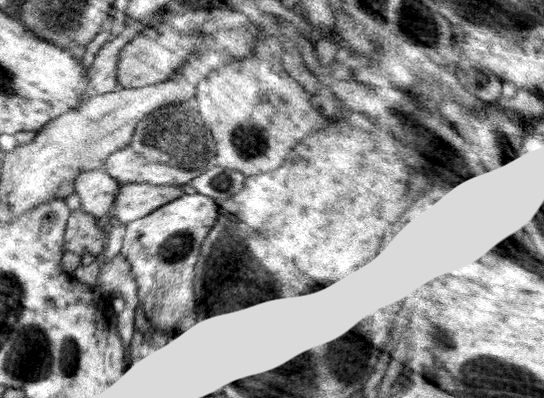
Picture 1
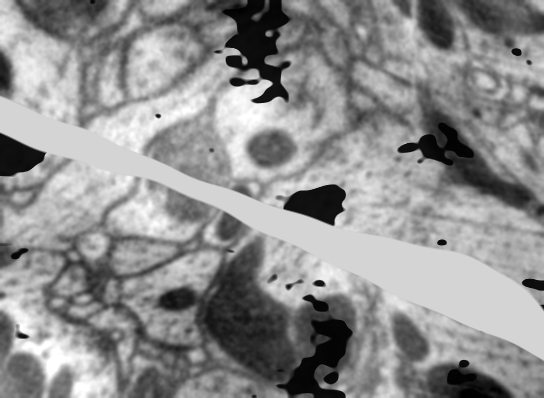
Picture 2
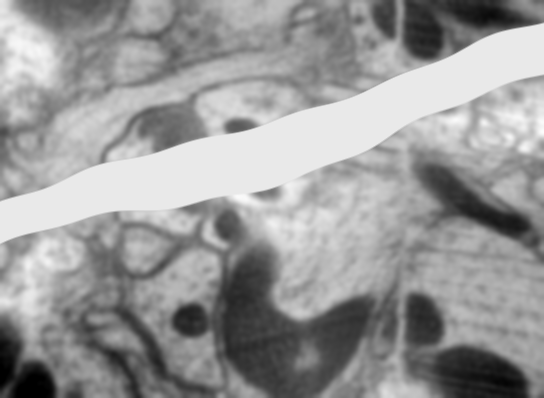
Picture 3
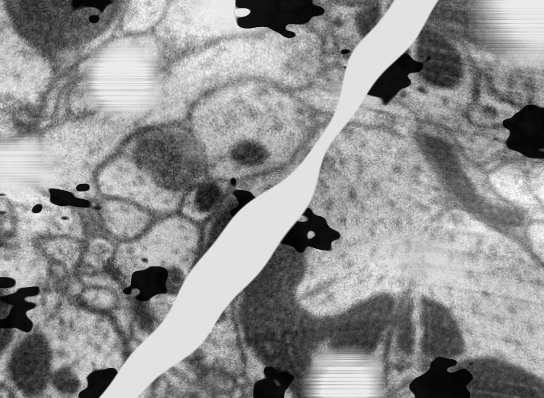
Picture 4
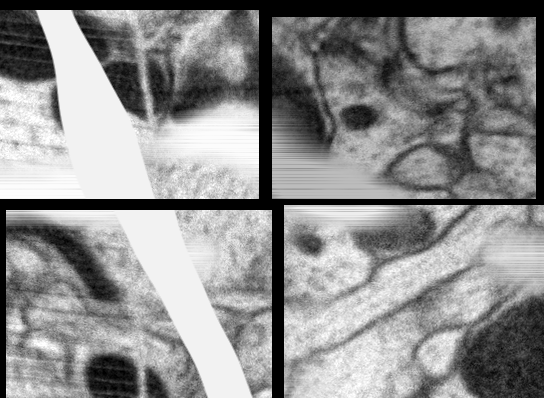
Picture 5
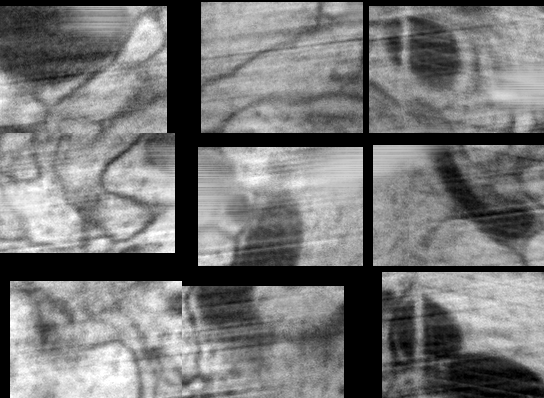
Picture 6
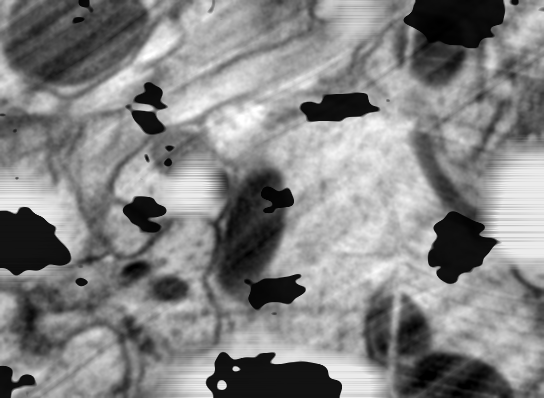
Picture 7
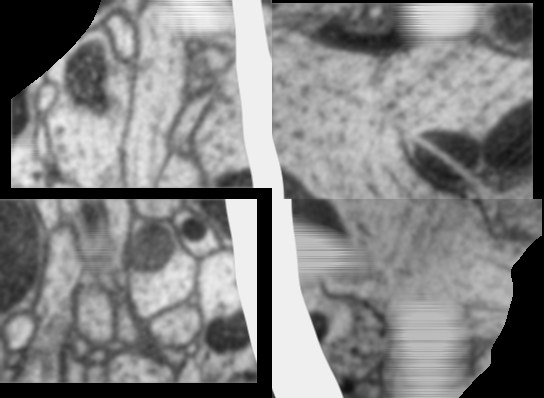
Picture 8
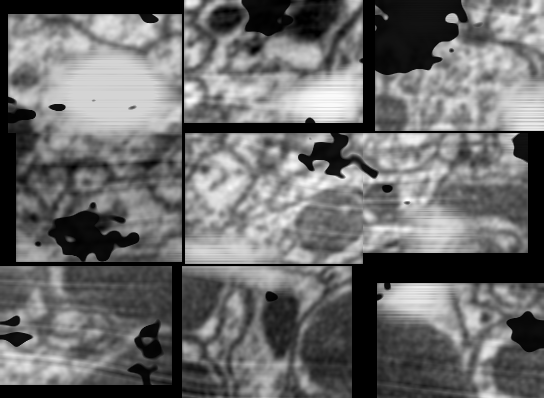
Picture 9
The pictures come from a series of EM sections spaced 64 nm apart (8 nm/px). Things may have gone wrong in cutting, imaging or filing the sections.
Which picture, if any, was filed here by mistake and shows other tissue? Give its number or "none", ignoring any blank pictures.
9

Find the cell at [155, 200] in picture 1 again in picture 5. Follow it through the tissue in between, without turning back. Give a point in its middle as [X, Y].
[423, 167]

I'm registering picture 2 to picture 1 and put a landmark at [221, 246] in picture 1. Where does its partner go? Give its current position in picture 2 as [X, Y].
[226, 296]

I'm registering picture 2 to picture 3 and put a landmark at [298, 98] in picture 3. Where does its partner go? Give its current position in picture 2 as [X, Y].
[331, 83]

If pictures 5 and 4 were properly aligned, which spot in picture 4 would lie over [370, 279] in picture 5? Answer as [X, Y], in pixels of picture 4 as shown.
[193, 105]

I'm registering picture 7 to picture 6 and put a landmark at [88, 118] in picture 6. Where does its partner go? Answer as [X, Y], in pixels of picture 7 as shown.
[108, 108]

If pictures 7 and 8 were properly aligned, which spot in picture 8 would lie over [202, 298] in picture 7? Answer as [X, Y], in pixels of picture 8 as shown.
[341, 308]

